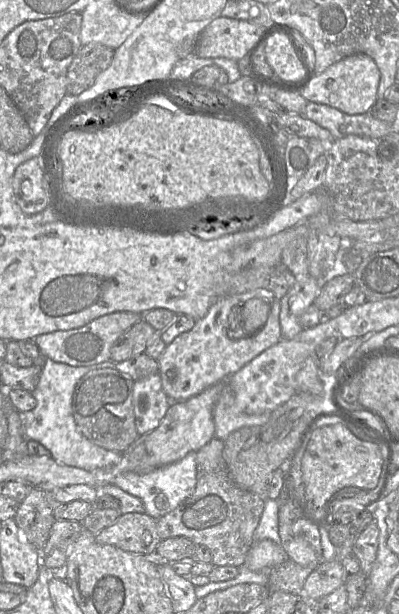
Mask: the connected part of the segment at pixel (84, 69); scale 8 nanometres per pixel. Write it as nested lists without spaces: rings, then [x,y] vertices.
[[[96,42],[82,45],[68,66],[66,93],[79,95],[91,87],[96,77],[112,62],[114,51]]]

